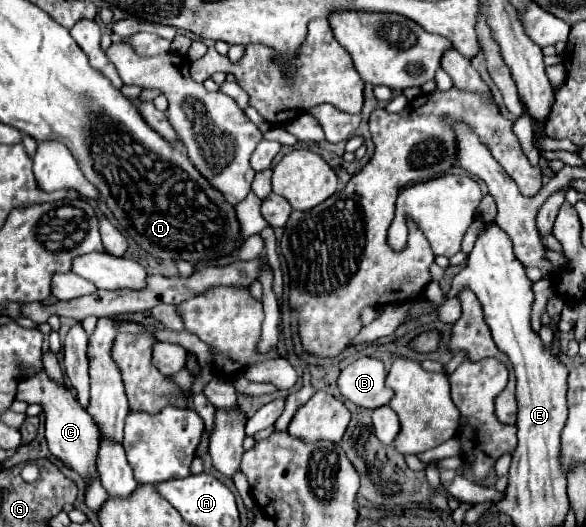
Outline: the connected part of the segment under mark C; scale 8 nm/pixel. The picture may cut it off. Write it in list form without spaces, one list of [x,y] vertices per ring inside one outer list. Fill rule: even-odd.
[[[37,374],[35,378],[25,378],[19,382],[17,388],[17,400],[25,401],[28,404],[41,404],[47,422],[45,422],[45,438],[49,444],[49,450],[55,458],[59,458],[67,468],[77,472],[81,480],[85,482],[85,488],[89,488],[91,480],[99,478],[97,470],[97,456],[99,456],[99,430],[91,416],[75,402],[75,396],[61,386],[55,386],[47,374]]]

